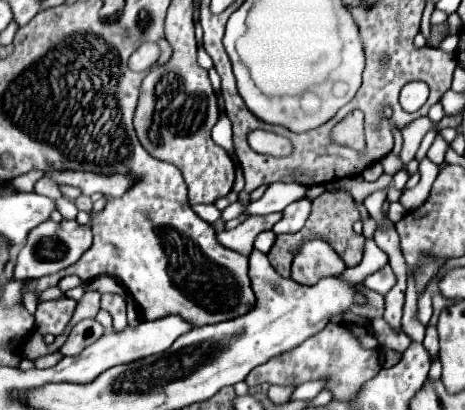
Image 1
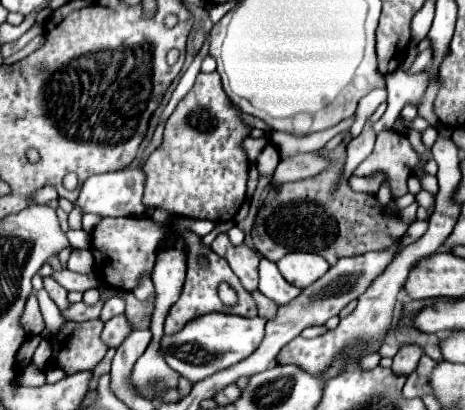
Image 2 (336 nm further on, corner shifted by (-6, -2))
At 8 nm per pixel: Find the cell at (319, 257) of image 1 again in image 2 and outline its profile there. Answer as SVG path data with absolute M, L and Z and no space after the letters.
M310 252L286 254L282 260L276 262L276 266L280 268L282 276L298 288L306 288L306 286L314 284L330 268L330 264L322 256L310 254Z

